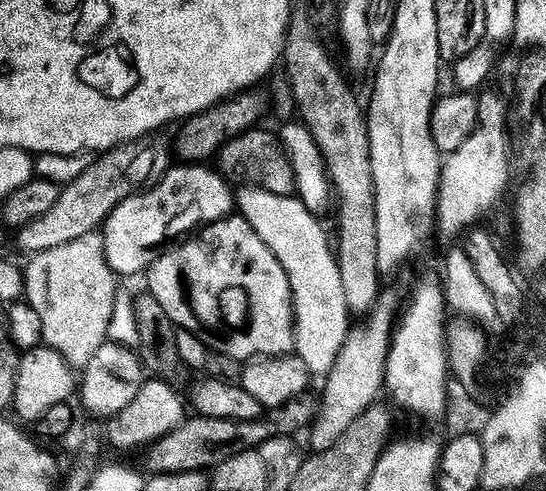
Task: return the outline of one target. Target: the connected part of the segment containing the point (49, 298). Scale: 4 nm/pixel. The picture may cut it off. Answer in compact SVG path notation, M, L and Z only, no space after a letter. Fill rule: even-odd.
M102 233L77 236L77 240L69 240L69 244L57 244L57 248L36 250L30 255L23 272L23 298L37 312L41 319L43 342L52 346L72 368L81 368L101 348L101 344L108 341L107 329L109 316L113 316L113 300L117 289L117 275L111 271L103 255Z

